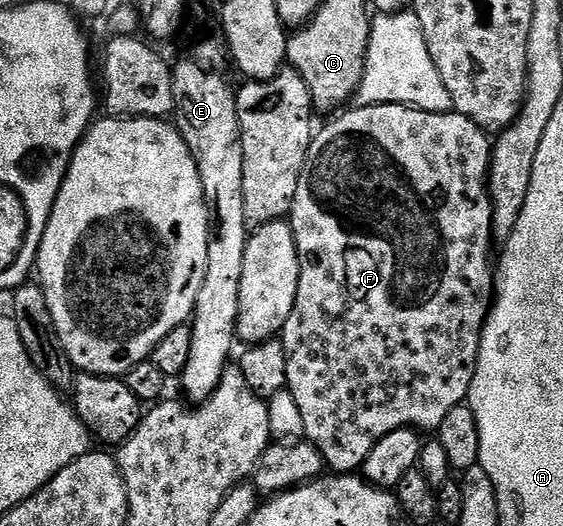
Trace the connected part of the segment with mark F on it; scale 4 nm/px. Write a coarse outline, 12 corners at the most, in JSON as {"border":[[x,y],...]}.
{"border":[[312,135],[286,387],[333,474],[468,399],[491,138]]}

